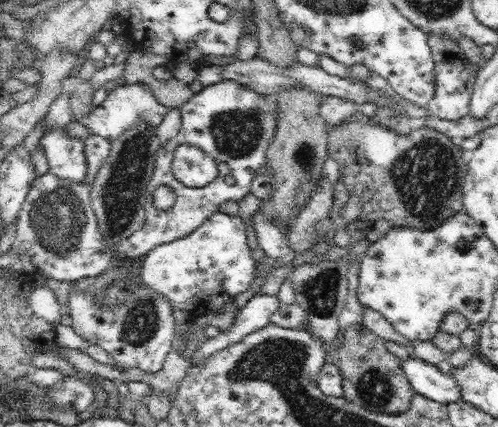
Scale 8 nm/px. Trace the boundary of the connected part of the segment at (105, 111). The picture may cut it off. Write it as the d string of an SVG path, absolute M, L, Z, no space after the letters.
M122 84L117 89L110 91L107 98L88 113L88 115L82 115L82 117L76 119L76 121L86 126L92 134L110 141L116 140L127 130L134 128L139 121L146 122L146 124L150 124L150 126L154 126L154 128L160 126L167 111L168 108L156 99L156 96L152 93L148 84Z

